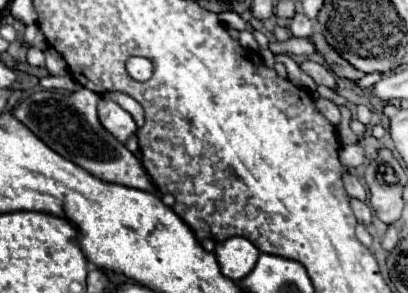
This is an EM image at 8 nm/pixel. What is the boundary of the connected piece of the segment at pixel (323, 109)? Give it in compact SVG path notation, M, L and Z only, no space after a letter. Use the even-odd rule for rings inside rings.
M317 98L315 100L315 104L317 104L317 108L319 108L319 112L333 124L333 126L337 126L339 124L339 120L341 120L341 114L339 114L339 108L337 108L337 104L333 104L331 100L327 100L327 98Z

